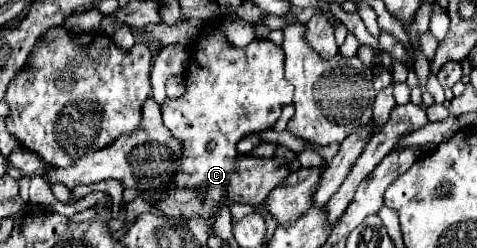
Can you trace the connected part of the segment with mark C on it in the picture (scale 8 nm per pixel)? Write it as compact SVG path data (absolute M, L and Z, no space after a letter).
M206 21L190 49L184 73L196 87L186 87L180 99L162 103L164 125L182 143L180 169L168 181L164 197L154 205L168 217L198 215L214 225L222 203L230 207L236 201L256 207L292 173L286 161L240 155L236 145L246 135L270 129L278 121L282 107L292 103L294 87L284 77L282 47L270 39L254 39L250 49L238 49L228 41L218 21Z

